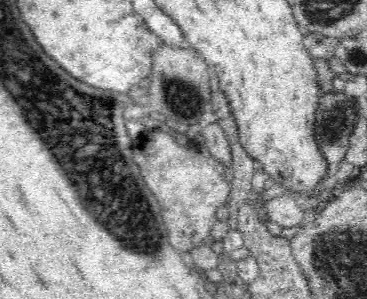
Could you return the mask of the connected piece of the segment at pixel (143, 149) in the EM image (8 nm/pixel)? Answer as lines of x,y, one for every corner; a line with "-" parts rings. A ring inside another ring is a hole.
145,129
132,144
135,164
139,164
147,186
159,200
171,244
186,256
190,250
203,245
216,221
215,212
228,203
228,171
209,150
197,146
184,149
177,139
163,130

